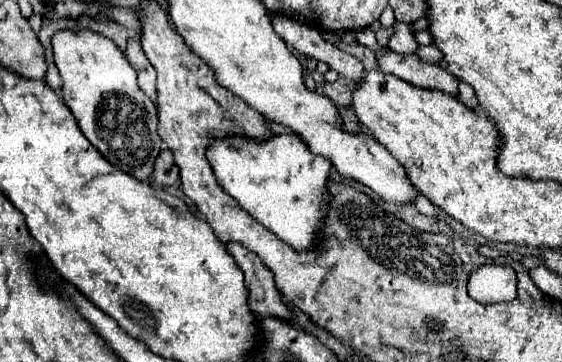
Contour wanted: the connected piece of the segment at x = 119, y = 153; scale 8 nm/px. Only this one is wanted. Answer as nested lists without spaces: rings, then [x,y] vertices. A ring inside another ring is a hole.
[[[90,30],[56,32],[52,46],[54,62],[64,80],[64,100],[82,134],[112,166],[136,180],[148,180],[154,172],[154,160],[162,150],[162,140],[156,132],[158,112],[152,100],[138,88],[132,64],[112,40]]]

